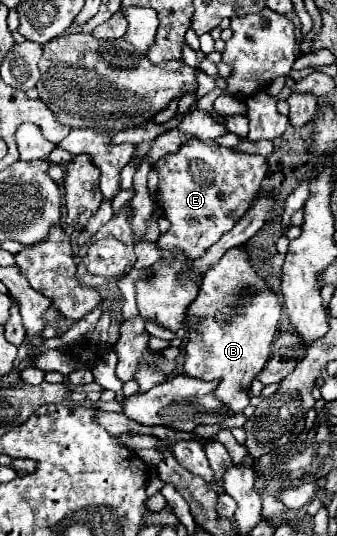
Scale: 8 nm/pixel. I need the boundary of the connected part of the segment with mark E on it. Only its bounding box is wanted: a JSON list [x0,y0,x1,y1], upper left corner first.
[156,140,270,260]

